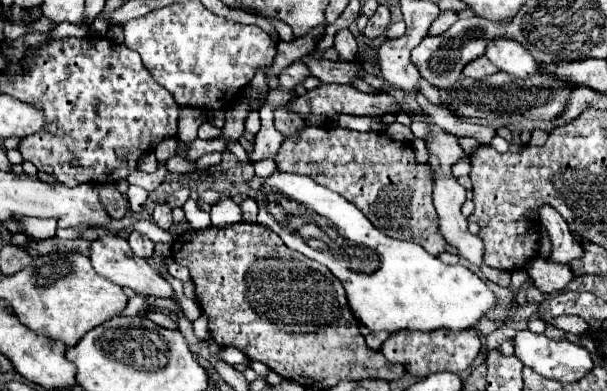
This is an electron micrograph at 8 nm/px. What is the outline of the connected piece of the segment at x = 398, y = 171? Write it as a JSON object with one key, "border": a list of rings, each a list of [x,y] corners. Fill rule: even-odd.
{"border":[[[307,126],[299,134],[299,140],[287,138],[281,144],[275,162],[281,172],[305,174],[317,180],[317,184],[339,192],[387,236],[413,240],[433,256],[445,250],[431,198],[433,172],[429,172],[429,164],[415,162],[415,150],[409,142],[395,142],[385,132]]]}

